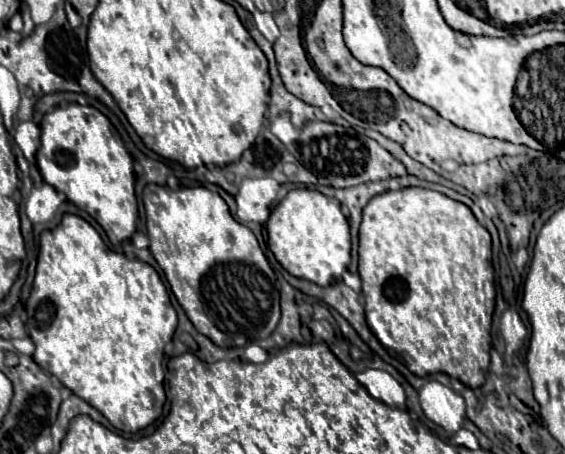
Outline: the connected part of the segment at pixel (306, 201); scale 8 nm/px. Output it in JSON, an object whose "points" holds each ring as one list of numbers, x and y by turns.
{"points":[[293,188,267,220,267,246,277,262,293,276,327,286,341,278,351,260,351,236,339,202,317,190]]}

